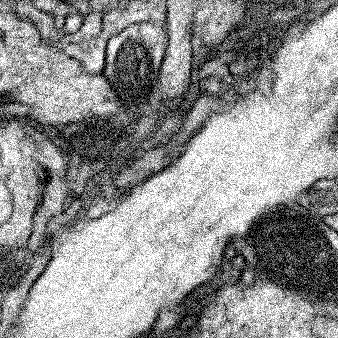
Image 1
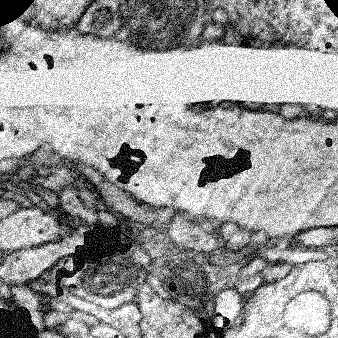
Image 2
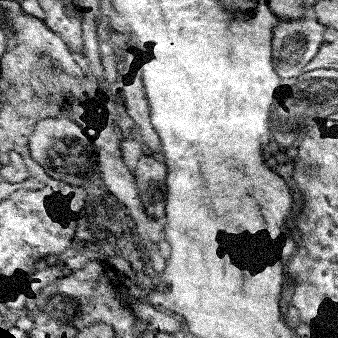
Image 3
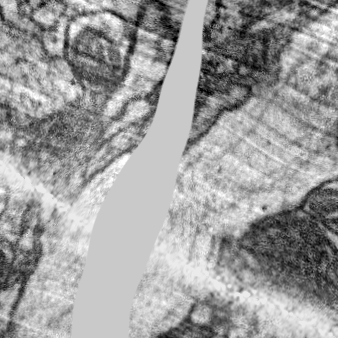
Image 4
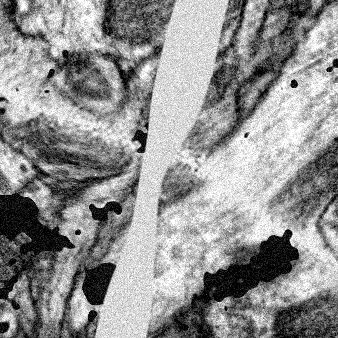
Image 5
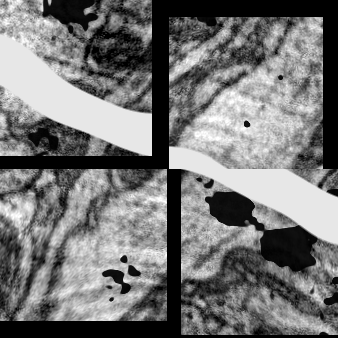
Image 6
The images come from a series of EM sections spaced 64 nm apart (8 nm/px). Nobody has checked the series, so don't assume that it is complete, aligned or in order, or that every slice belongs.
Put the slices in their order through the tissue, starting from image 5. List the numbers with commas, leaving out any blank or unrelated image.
5, 6, 3, 4, 1, 2

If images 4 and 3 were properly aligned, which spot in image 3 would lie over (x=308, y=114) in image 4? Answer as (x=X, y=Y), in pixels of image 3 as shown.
(x=184, y=15)

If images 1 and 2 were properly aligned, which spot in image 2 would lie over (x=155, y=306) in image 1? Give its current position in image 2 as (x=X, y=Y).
(x=278, y=128)

